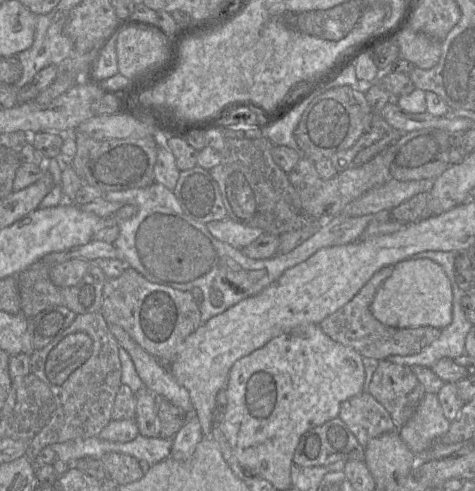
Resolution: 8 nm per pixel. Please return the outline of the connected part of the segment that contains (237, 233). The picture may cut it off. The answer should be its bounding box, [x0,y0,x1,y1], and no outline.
[206,217,265,249]

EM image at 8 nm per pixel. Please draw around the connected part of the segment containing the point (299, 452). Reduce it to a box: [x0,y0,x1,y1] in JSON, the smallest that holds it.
[293,417,365,467]

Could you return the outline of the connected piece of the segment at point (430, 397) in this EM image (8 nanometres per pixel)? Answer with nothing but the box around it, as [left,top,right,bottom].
[399,393,450,455]

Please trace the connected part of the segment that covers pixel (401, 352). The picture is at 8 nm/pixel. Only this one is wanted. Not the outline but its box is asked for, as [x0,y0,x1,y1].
[319,266,442,360]

